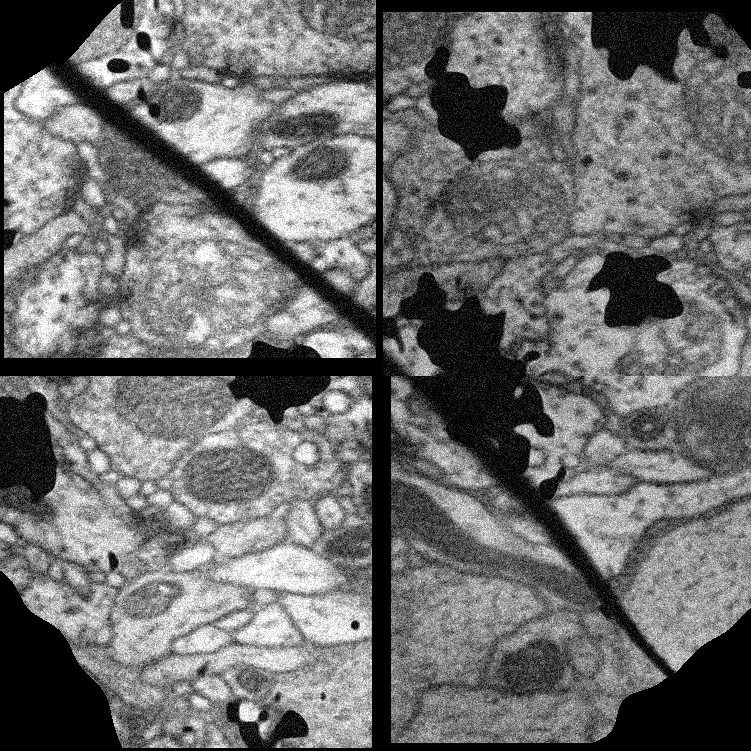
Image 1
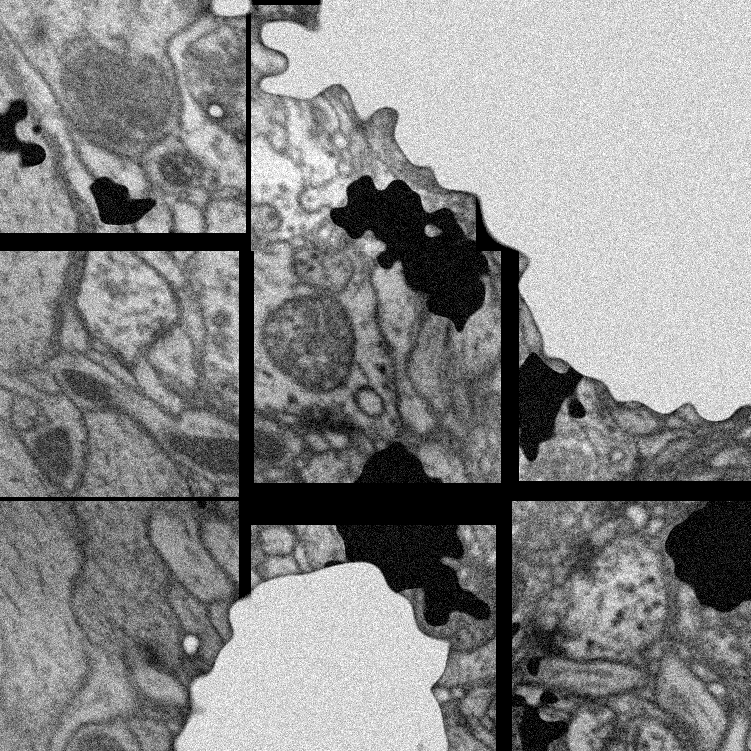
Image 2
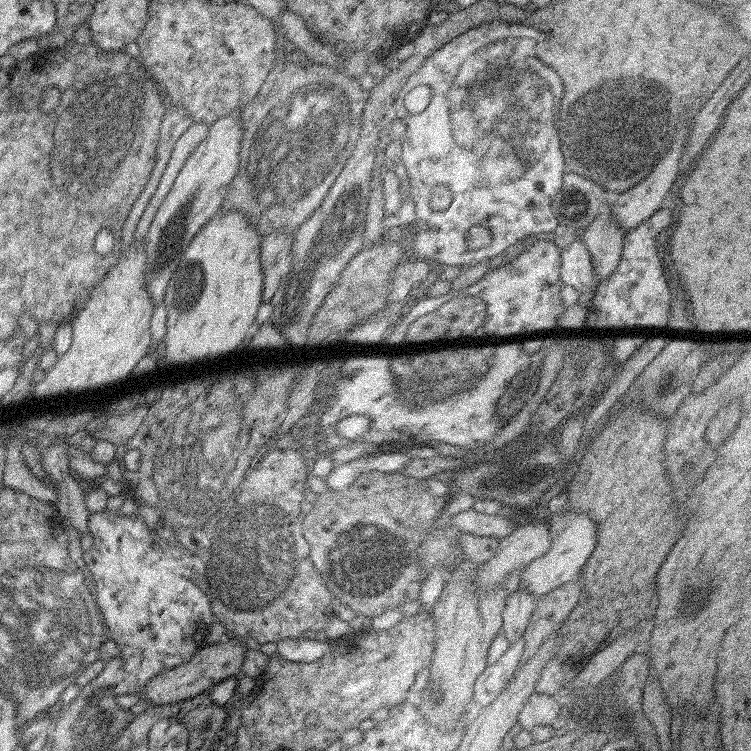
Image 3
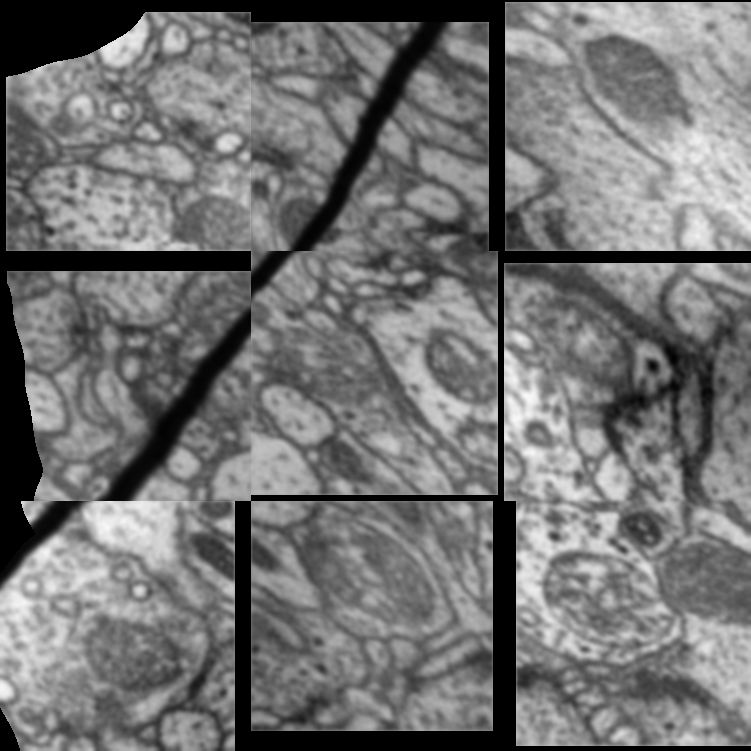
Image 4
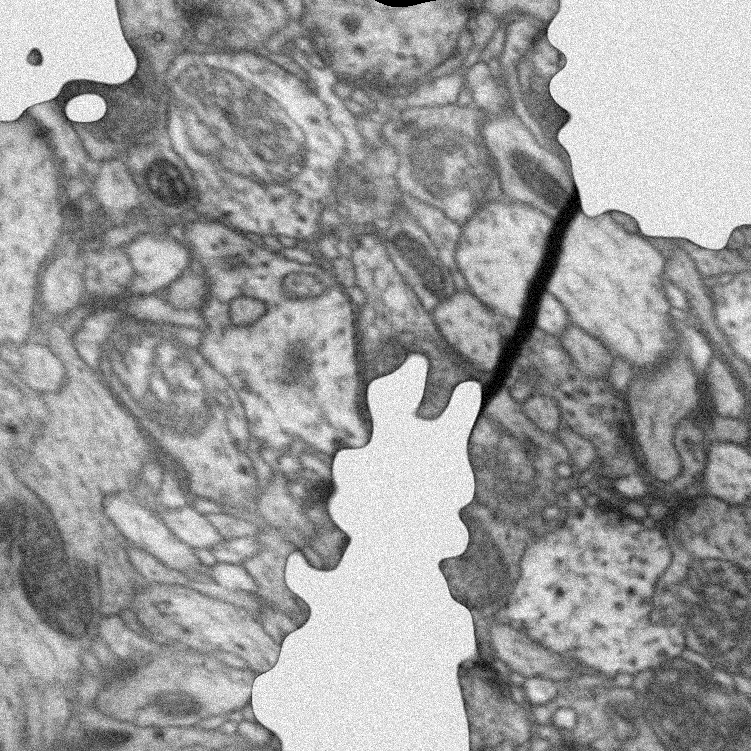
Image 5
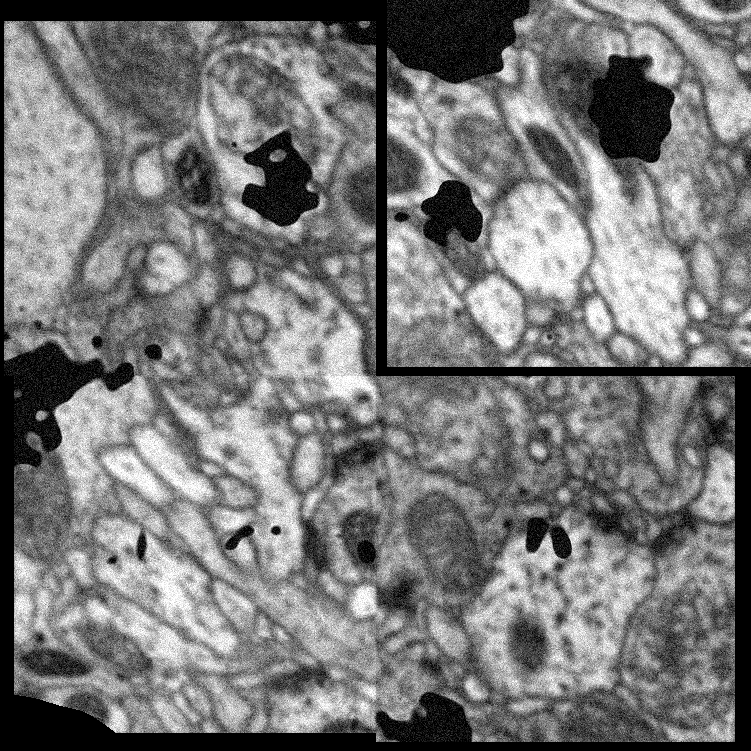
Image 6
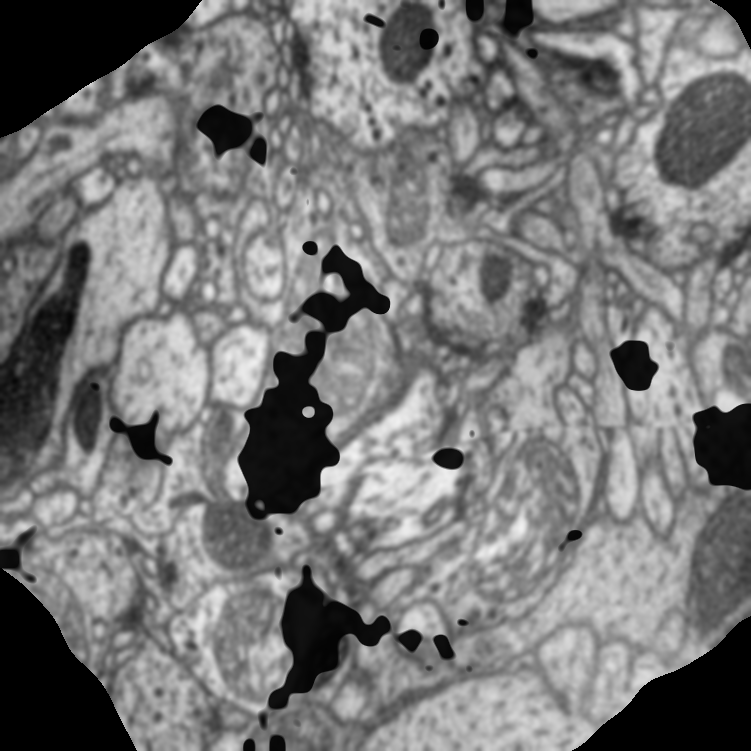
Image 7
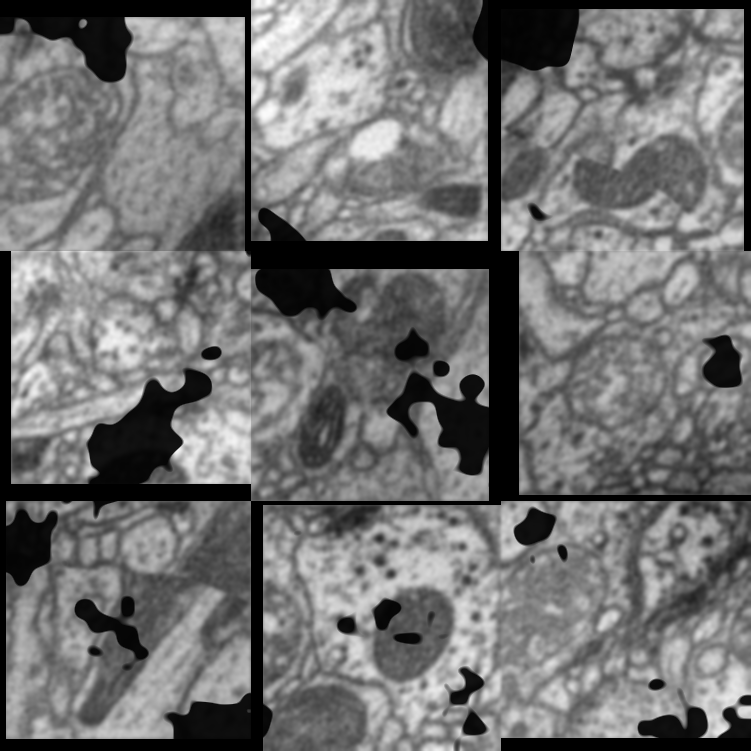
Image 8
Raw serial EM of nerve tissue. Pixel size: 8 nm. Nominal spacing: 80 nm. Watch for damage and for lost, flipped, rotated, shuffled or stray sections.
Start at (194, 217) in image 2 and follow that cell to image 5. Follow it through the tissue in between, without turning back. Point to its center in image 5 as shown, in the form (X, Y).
(161, 259)

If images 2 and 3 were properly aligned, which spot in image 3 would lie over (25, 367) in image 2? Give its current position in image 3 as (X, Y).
(724, 361)

